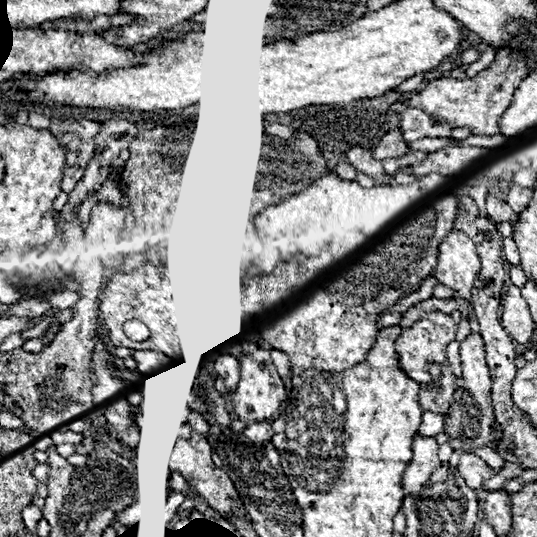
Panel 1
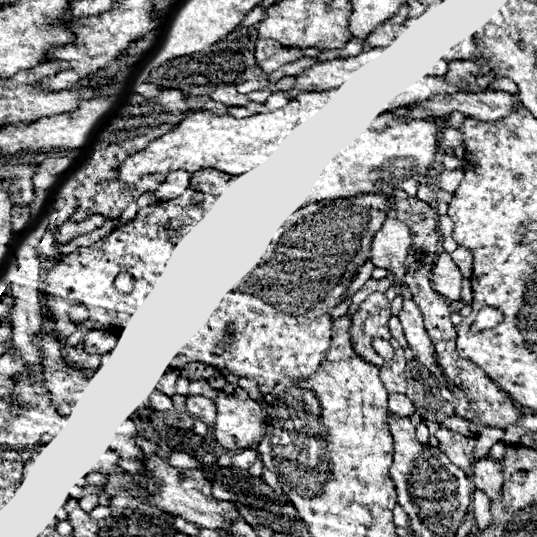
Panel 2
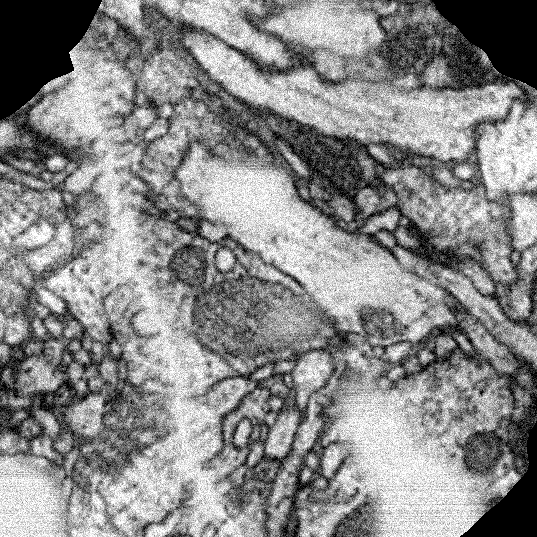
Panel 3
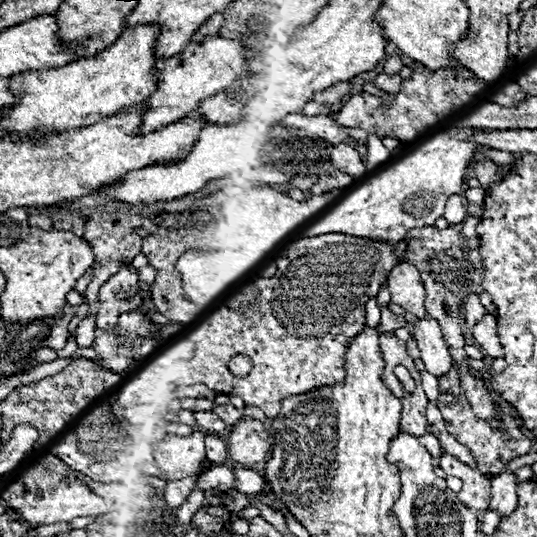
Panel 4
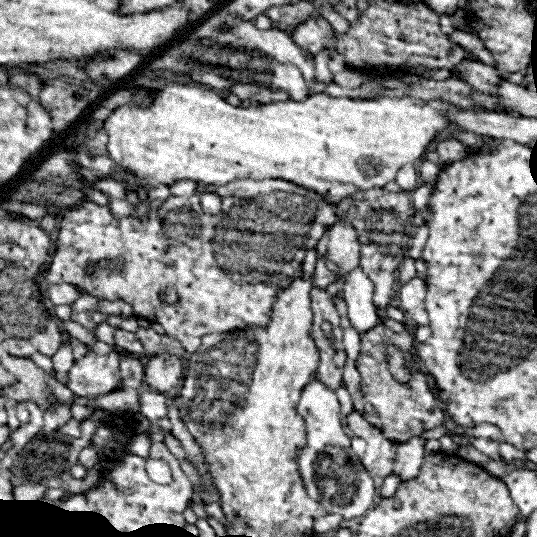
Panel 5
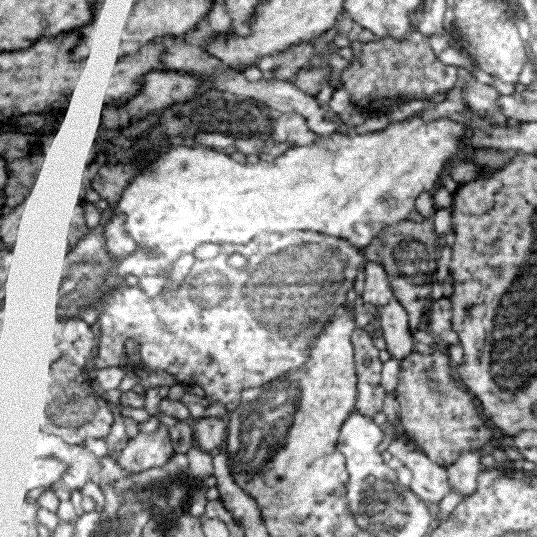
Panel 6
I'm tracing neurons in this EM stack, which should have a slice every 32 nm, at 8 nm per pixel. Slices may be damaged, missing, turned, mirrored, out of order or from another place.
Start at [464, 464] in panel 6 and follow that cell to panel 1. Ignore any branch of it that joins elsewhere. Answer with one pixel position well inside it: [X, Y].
[497, 505]

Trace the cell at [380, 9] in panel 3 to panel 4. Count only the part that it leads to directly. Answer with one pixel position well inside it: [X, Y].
[211, 28]

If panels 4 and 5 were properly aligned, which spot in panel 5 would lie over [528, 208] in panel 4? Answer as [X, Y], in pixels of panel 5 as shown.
[479, 187]

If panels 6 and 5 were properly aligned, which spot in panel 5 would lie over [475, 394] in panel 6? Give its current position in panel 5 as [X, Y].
[437, 378]

